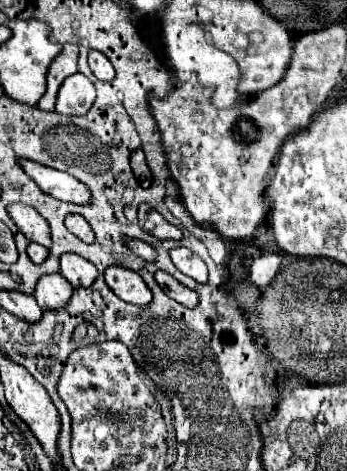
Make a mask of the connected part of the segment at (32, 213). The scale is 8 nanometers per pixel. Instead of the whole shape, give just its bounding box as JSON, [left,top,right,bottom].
[8,203,52,247]

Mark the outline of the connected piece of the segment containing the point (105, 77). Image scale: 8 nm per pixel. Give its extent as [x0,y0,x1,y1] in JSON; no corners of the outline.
[88,51,116,81]

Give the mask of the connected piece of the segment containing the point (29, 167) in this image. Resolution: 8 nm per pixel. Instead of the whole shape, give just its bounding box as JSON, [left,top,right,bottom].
[18,159,92,203]

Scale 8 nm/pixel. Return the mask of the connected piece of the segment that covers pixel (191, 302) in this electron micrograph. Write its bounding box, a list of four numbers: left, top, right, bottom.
[154,271,198,307]

